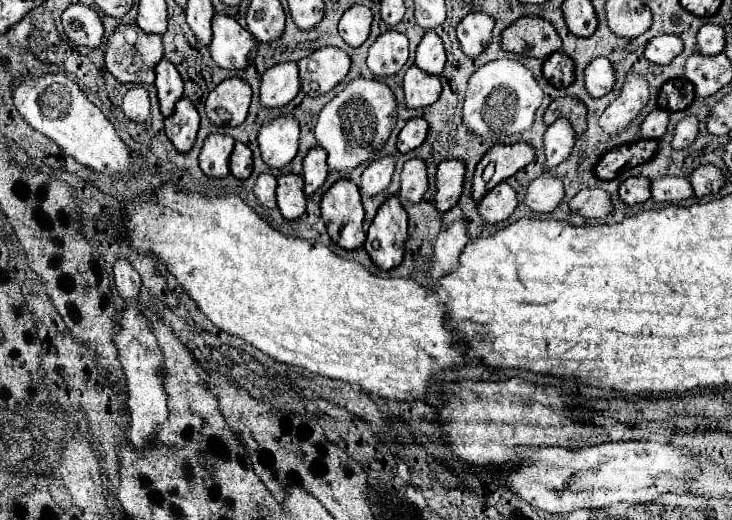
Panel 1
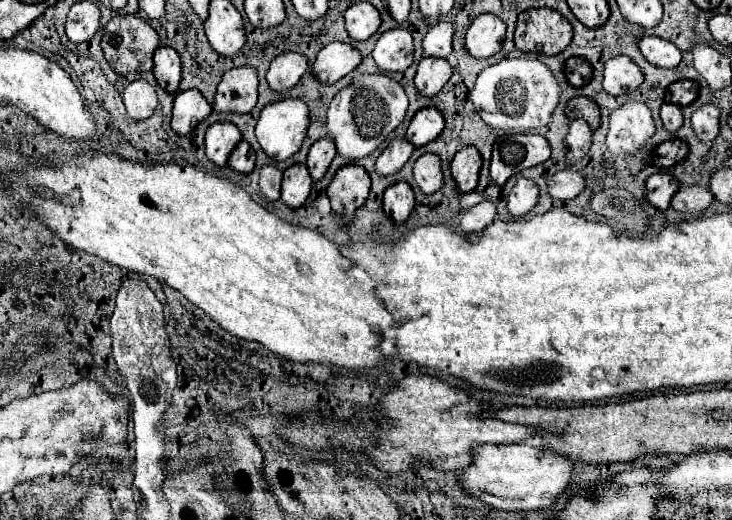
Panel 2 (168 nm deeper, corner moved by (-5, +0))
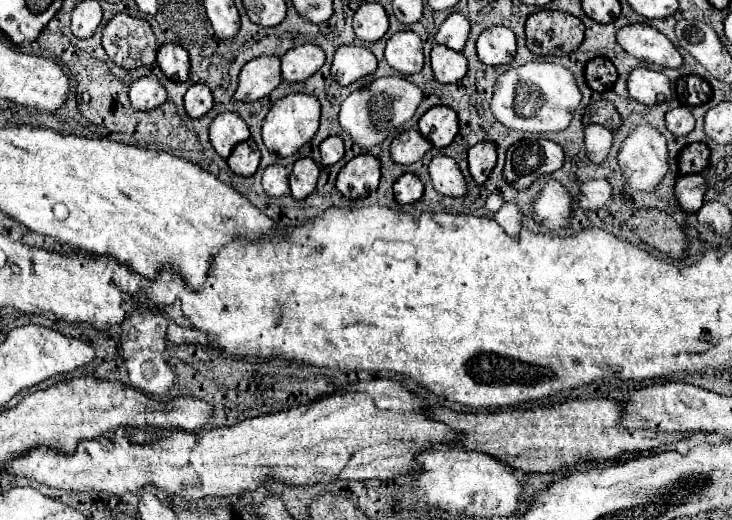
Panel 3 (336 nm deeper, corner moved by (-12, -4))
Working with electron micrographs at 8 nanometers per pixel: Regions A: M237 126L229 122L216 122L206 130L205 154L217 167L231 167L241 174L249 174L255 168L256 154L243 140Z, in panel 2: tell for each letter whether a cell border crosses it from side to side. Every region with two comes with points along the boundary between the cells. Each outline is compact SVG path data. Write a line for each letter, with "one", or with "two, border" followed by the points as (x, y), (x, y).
A: two, border (241, 138), (227, 158), (228, 166)

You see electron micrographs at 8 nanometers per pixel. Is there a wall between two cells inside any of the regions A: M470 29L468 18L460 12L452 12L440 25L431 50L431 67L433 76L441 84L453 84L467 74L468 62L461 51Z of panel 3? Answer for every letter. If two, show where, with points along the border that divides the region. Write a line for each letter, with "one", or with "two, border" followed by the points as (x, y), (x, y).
A: two, border (435, 43), (440, 43), (453, 50), (460, 51)

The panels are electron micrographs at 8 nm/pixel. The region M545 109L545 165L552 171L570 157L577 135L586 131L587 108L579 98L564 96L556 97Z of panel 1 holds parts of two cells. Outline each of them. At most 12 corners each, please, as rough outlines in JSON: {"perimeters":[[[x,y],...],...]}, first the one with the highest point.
{"perimeters":[[[556,97],[545,108],[550,126],[568,118],[576,135],[587,129],[587,108],[579,98]],[[568,118],[547,126],[543,147],[548,171],[570,157],[576,131]]]}

